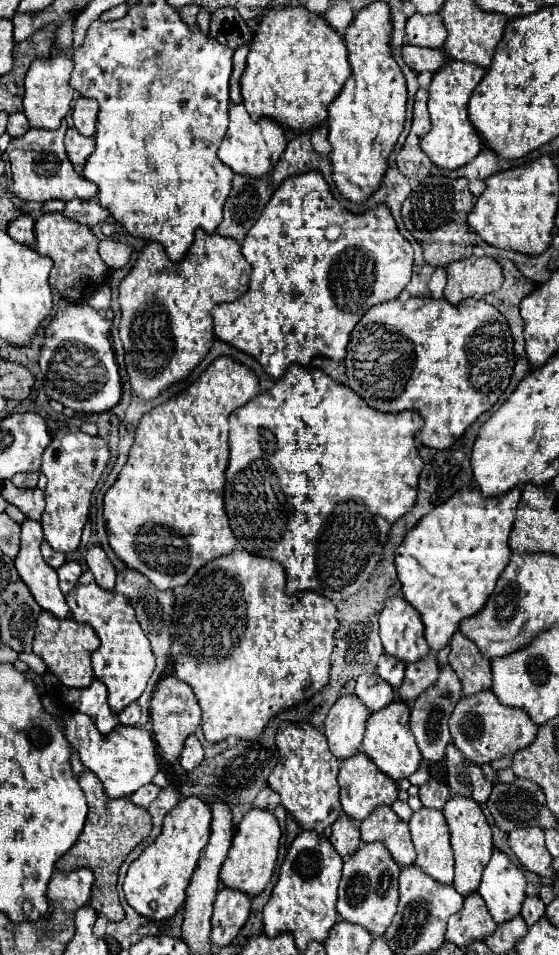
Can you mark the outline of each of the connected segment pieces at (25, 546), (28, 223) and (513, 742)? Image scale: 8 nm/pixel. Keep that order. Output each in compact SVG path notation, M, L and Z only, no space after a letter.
M27 519L21 525L21 551L15 559L15 567L25 585L29 587L31 595L35 597L35 601L57 619L65 619L69 617L69 607L65 603L65 595L57 585L55 569L43 561L39 549L41 541L43 541L41 523Z
M23 213L23 215L19 215L17 219L13 219L13 221L9 223L9 227L7 227L7 233L9 233L15 241L19 241L19 243L23 243L23 245L35 247L35 233L33 233L33 217L31 217L31 215Z
M483 691L471 697L463 697L449 721L453 745L465 755L467 761L475 765L485 765L501 757L515 755L517 751L525 749L535 741L537 725L519 709L505 707L497 701L497 697L491 691Z

